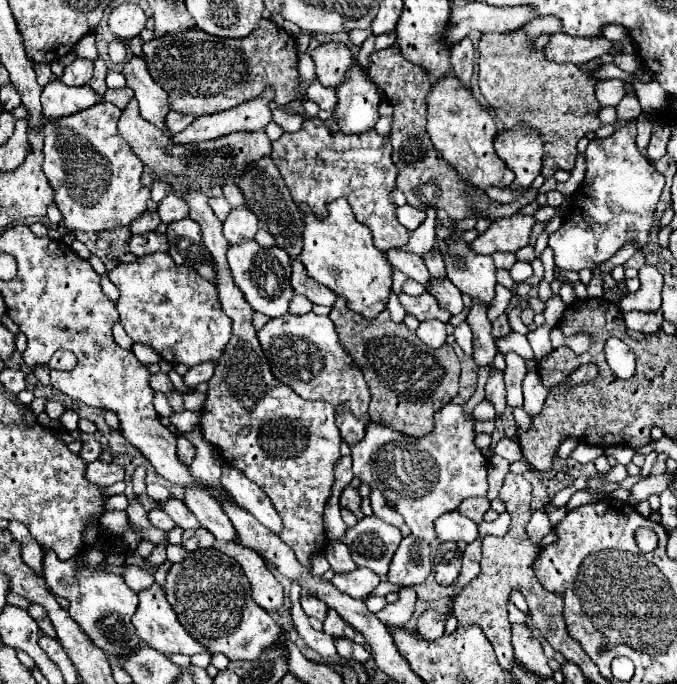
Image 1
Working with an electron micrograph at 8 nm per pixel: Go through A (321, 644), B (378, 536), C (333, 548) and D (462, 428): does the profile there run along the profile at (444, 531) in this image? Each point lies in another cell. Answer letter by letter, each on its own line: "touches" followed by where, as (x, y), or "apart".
A: apart
B: apart
C: apart
D: touches (438, 517)

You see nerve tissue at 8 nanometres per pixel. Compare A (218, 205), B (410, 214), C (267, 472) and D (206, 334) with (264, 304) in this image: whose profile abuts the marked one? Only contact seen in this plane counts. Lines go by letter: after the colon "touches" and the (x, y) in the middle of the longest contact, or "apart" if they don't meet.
A: apart
B: apart
C: touches (235, 282)
D: apart

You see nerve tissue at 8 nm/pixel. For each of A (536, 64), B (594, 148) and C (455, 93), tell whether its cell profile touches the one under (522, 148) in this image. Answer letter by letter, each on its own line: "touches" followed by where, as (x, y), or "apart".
A: touches (541, 139)
B: apart
C: touches (503, 160)

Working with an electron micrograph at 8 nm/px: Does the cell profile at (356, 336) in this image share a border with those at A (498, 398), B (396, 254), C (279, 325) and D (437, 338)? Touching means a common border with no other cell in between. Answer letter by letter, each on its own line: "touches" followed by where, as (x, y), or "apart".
A: apart
B: apart
C: touches (355, 363)
D: touches (425, 343)

